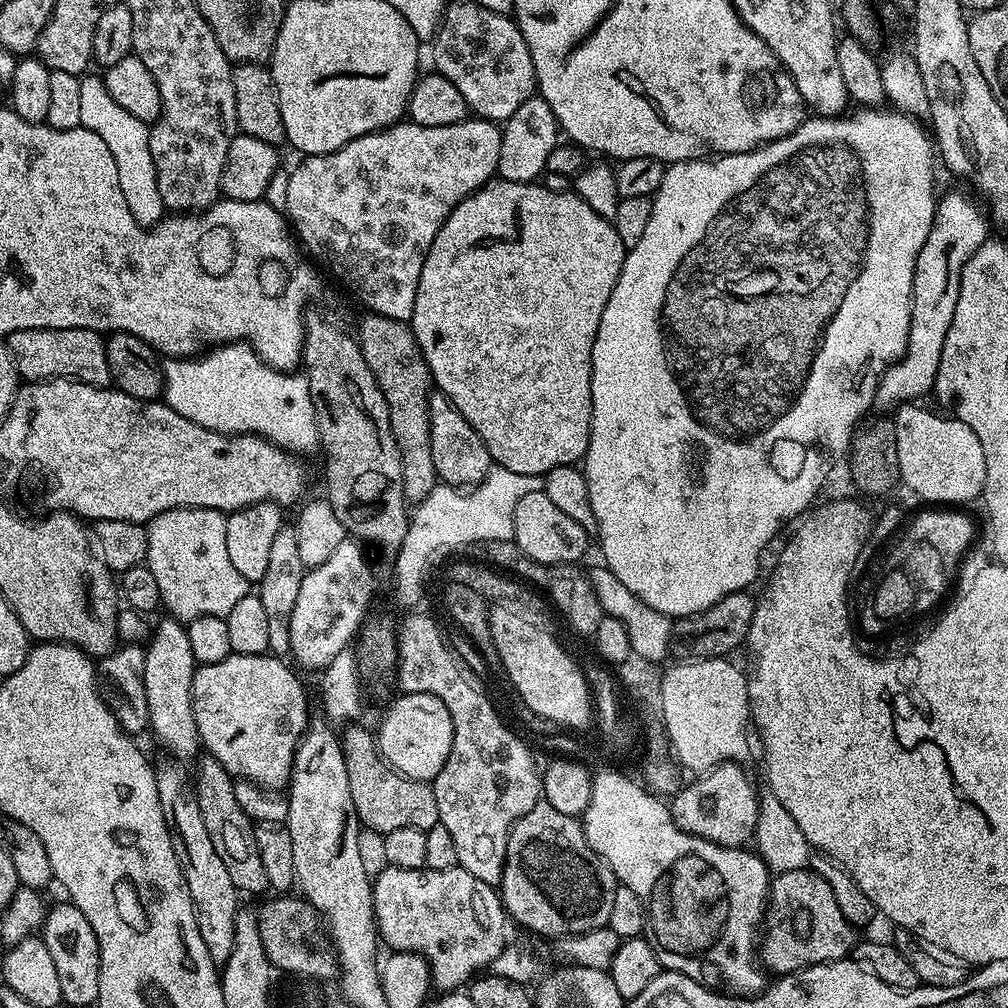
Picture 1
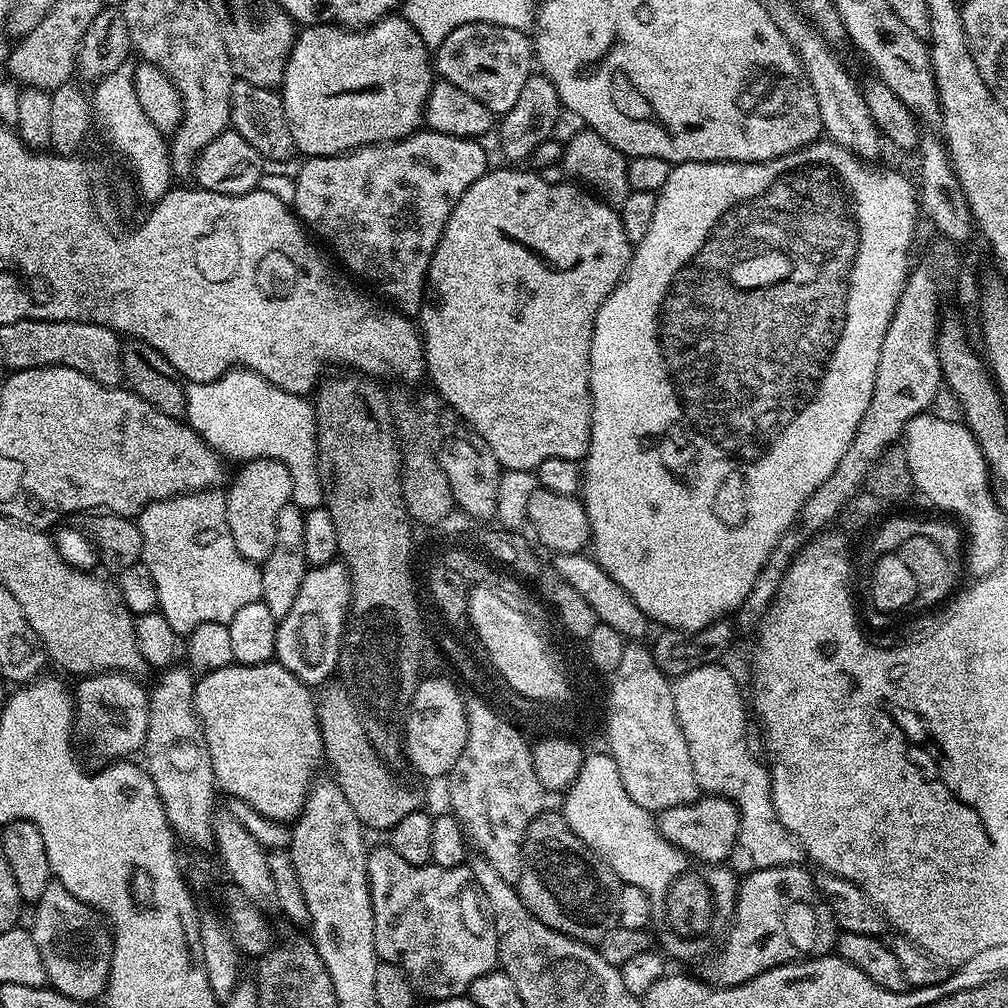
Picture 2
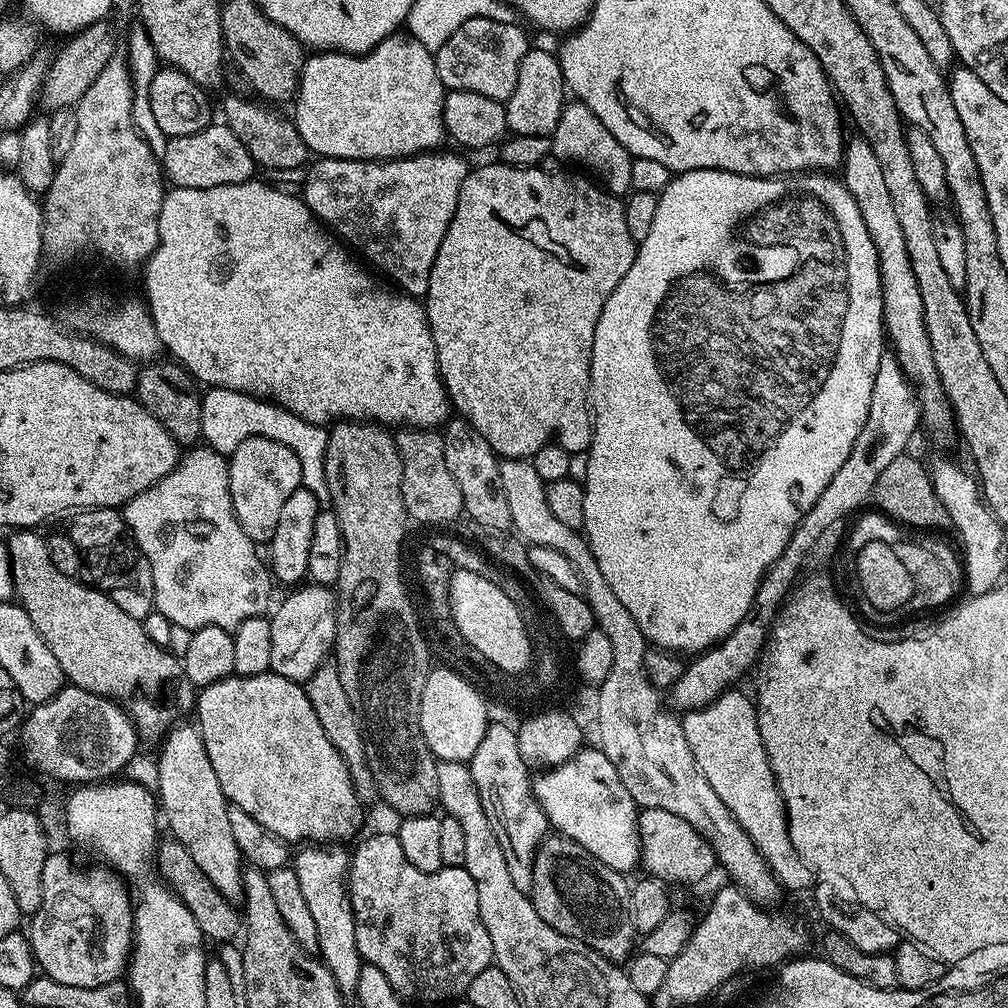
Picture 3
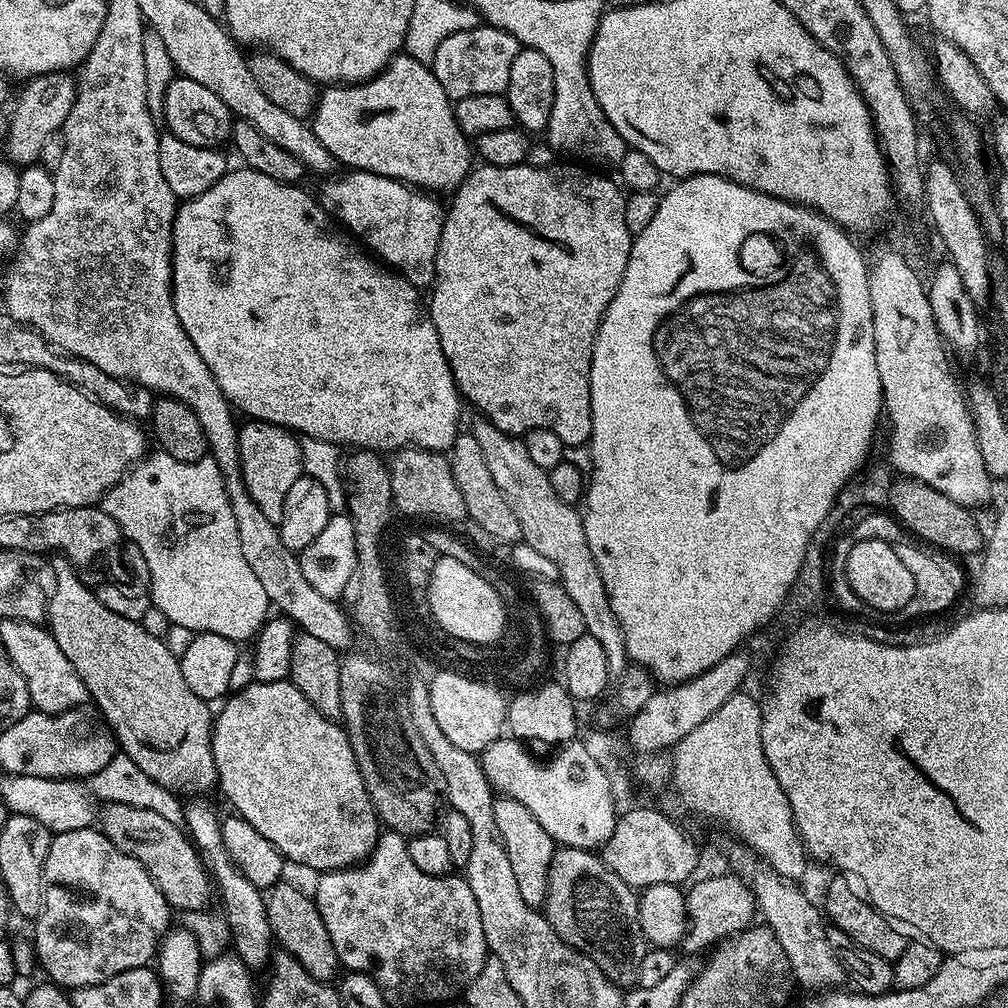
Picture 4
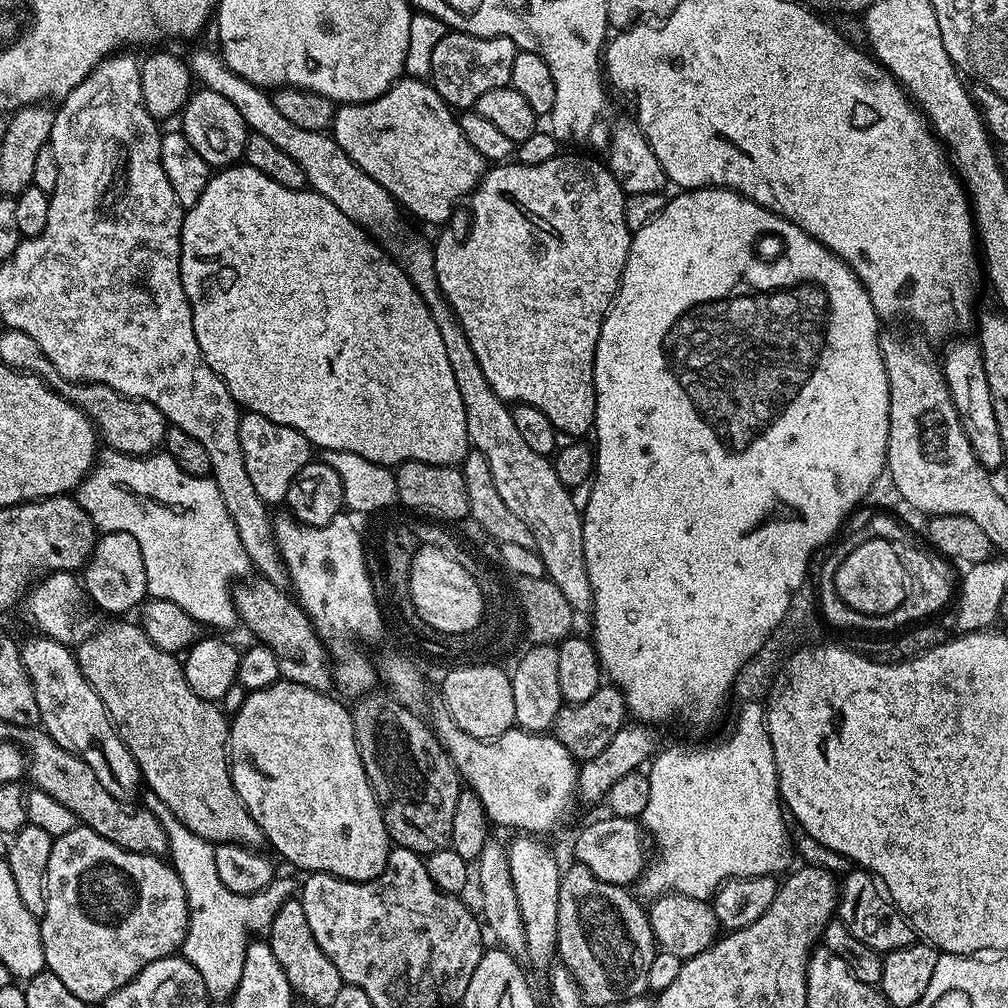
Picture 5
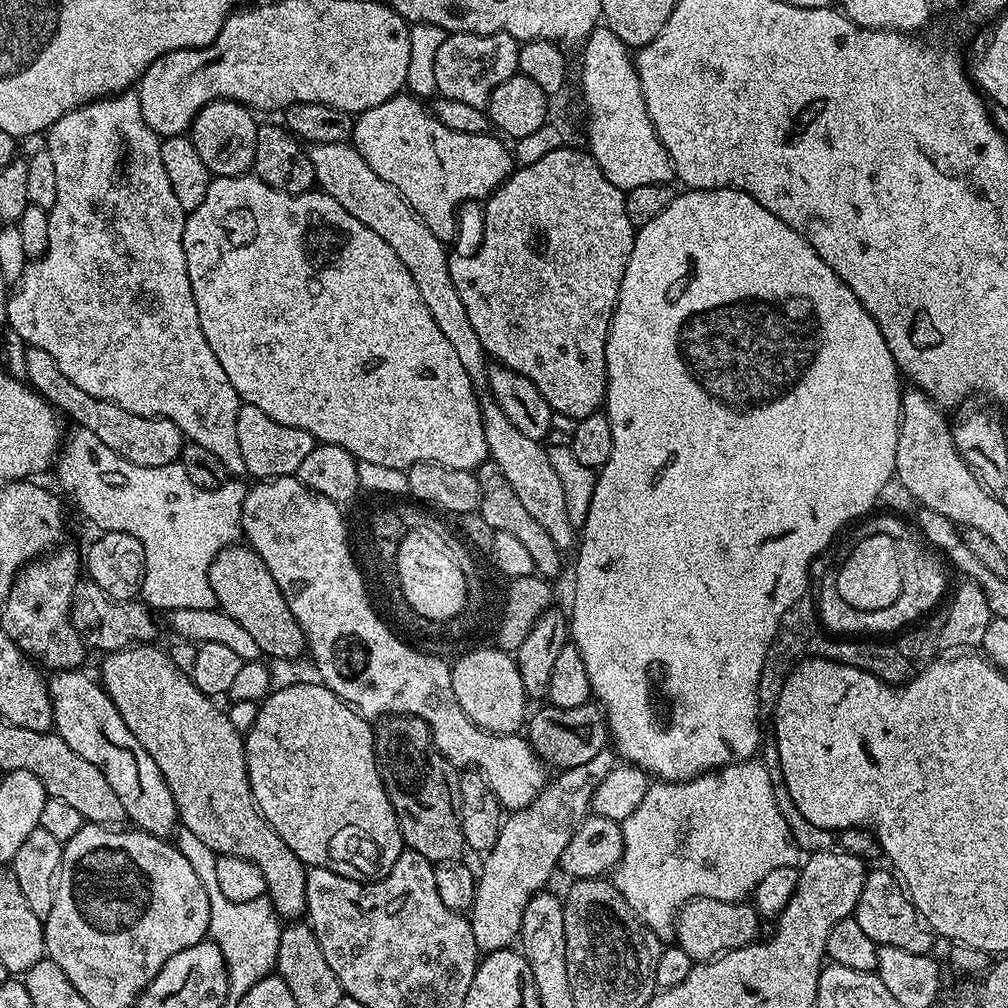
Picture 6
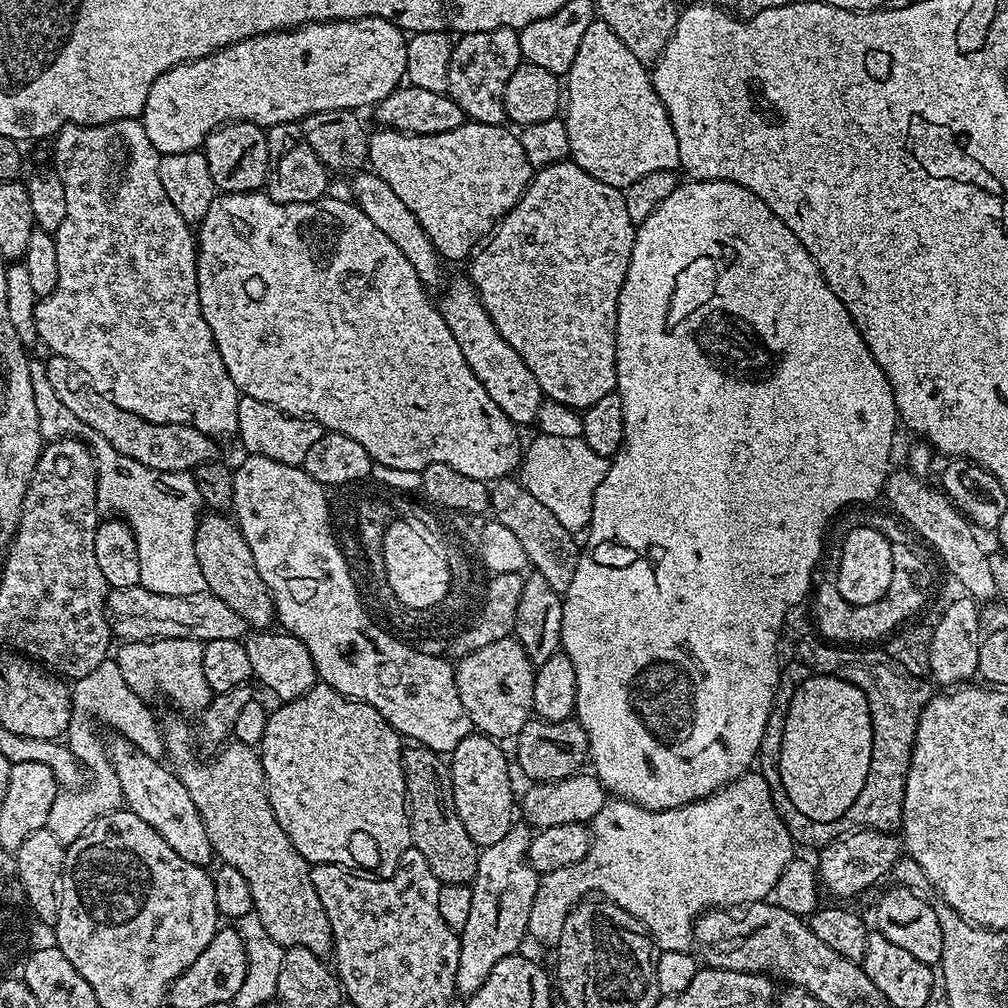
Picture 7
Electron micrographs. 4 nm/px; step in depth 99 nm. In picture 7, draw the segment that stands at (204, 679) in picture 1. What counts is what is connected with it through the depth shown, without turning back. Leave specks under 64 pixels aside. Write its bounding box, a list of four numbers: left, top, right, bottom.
[258,682,412,878]

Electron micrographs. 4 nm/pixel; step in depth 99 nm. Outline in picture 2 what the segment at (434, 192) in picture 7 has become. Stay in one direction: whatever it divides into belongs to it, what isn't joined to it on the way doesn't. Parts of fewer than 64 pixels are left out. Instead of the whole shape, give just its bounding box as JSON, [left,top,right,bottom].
[282,18,430,157]

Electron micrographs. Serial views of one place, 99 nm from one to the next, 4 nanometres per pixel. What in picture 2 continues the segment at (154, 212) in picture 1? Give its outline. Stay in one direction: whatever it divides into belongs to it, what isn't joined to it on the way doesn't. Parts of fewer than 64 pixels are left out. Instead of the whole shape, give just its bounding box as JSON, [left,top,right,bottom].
[90,63,173,202]

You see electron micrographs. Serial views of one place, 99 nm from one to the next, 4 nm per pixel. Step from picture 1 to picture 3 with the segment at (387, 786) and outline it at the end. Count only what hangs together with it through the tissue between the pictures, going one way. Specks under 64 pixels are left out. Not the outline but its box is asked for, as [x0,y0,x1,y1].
[303,662,378,802]

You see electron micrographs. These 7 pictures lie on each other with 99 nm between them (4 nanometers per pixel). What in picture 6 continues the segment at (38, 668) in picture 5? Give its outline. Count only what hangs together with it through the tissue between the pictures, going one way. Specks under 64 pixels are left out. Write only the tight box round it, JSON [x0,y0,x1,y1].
[48,670,178,838]

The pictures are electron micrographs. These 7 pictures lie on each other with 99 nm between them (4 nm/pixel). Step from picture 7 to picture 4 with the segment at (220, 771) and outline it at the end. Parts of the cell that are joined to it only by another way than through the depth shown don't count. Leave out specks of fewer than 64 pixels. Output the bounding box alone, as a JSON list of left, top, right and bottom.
[46,558,217,794]

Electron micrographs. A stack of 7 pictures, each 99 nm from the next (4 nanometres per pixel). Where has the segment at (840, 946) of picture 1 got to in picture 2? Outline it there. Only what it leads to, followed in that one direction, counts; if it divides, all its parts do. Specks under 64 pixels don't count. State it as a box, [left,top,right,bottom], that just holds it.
[702,864,837,988]

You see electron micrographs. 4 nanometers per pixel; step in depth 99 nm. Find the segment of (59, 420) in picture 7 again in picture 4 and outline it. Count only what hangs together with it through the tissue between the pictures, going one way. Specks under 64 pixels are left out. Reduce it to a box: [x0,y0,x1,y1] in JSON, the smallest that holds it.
[98,450,270,642]

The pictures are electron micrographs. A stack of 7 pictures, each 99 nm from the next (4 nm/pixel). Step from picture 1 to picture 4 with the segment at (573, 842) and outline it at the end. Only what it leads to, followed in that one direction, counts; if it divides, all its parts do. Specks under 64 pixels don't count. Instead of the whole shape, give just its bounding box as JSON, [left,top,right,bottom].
[542,847,649,990]

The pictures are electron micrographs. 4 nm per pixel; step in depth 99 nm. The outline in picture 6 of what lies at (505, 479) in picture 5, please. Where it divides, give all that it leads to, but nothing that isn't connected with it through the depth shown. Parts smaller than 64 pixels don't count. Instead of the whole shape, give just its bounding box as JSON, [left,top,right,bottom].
[307,142,574,550]

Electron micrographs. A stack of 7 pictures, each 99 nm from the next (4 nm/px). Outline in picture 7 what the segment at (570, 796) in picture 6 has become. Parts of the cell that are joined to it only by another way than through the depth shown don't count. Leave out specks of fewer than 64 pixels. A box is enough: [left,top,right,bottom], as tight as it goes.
[456,822,539,998]

